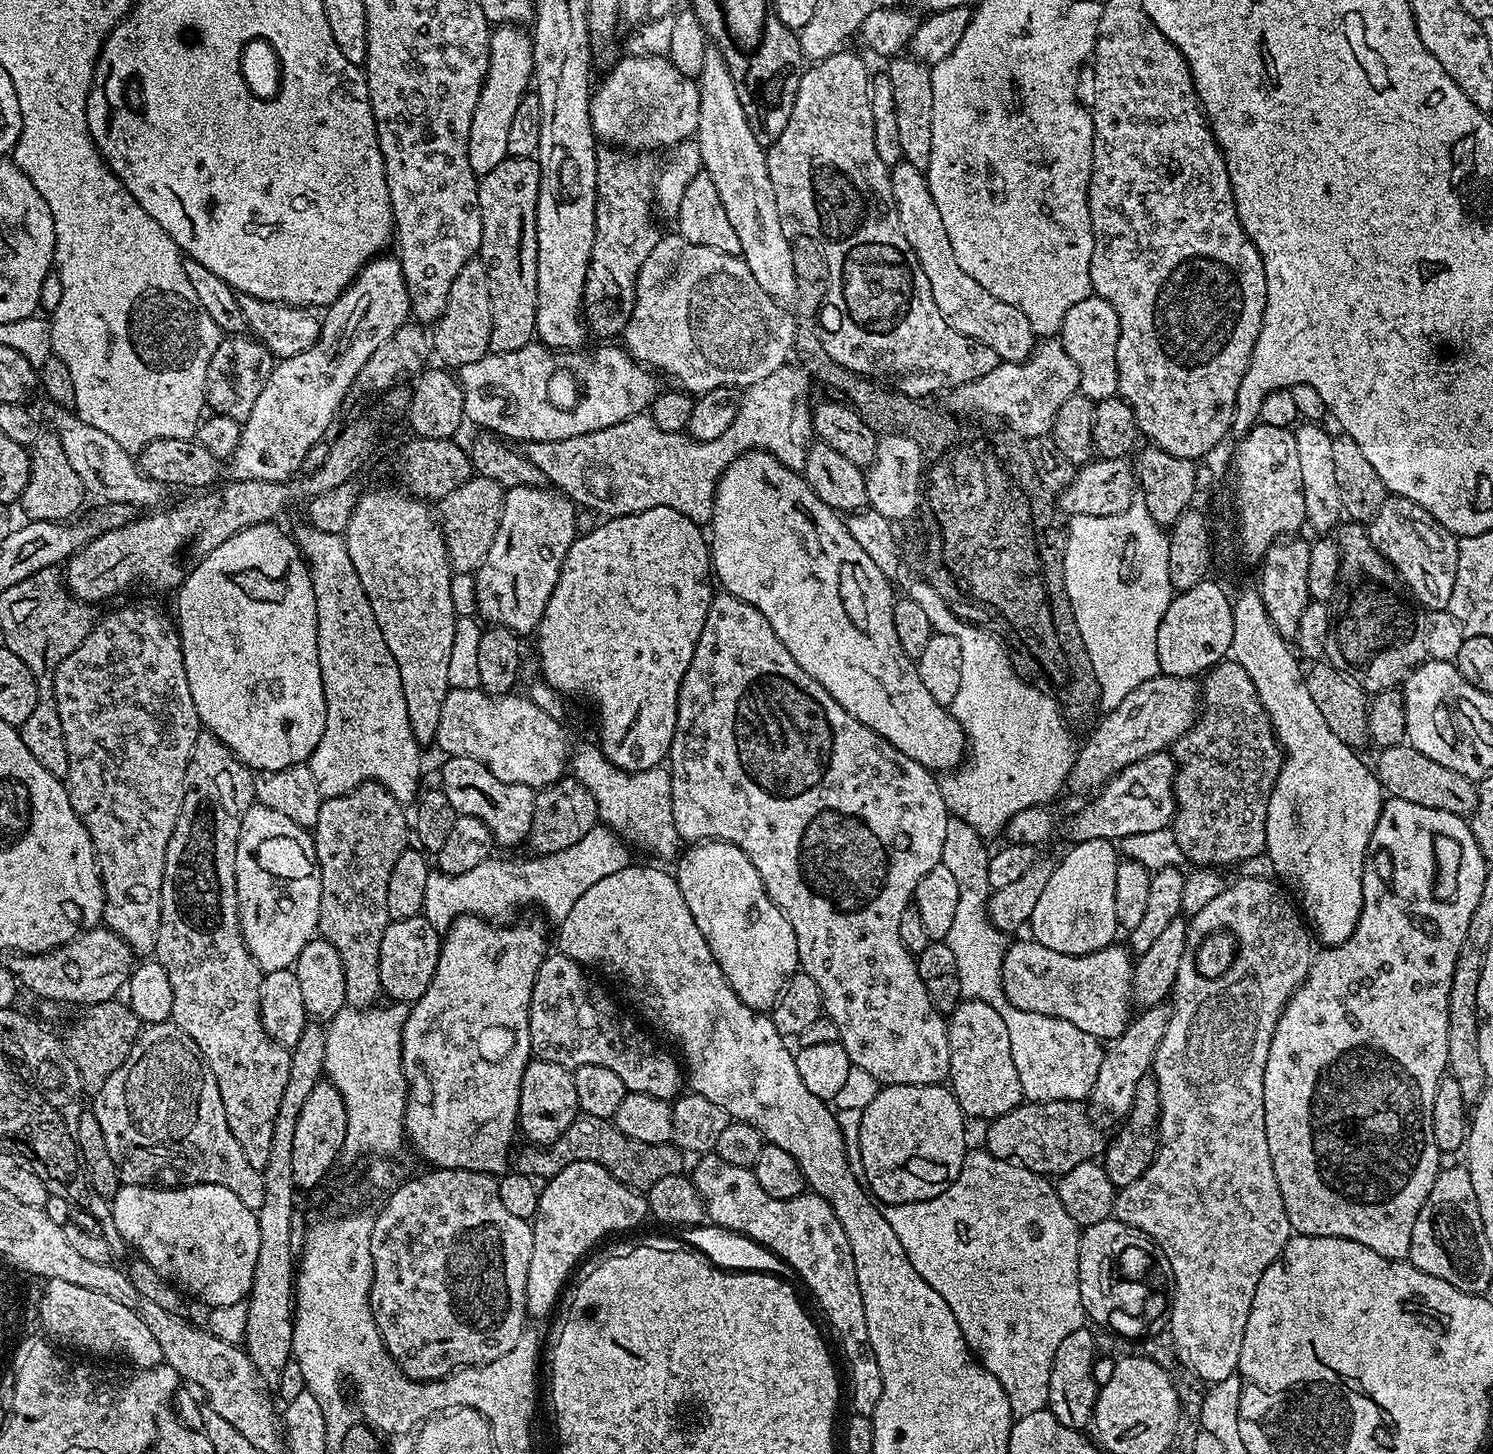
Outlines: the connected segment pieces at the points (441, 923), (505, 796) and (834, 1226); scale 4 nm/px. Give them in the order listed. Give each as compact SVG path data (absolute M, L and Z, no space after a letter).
M597 826L590 830L574 846L545 856L533 855L532 860L496 860L478 862L474 870L451 876L444 871L429 869L426 878L424 910L422 915L436 930L444 933L459 916L482 916L489 922L504 922L515 908L537 904L548 914L547 919L559 922L570 914L570 909L590 886L602 882L610 874L629 867L633 863L629 845L624 837L610 828Z
M448 756L445 761L440 768L440 776L444 779L442 787L457 814L486 822L501 849L512 848L515 844L523 845L528 839L534 818L536 792L521 784L504 784L473 756Z
M704 1154L690 1168L690 1178L698 1190L704 1203L707 1219L713 1225L728 1228L748 1236L762 1247L776 1253L791 1268L791 1271L804 1279L806 1287L812 1291L814 1299L820 1303L826 1319L832 1323L834 1331L840 1335L840 1344L844 1347L844 1356L848 1359L848 1372L852 1375L852 1409L857 1416L872 1417L878 1406L878 1398L882 1398L882 1370L878 1370L878 1362L874 1358L874 1350L870 1346L870 1334L866 1330L866 1306L862 1306L862 1290L858 1290L858 1274L854 1270L854 1254L850 1250L850 1238L846 1238L846 1230L842 1230L842 1222L838 1222L838 1214L826 1202L826 1198L815 1194L805 1194L794 1198L770 1198L762 1186L758 1186L758 1178L751 1168L730 1166L730 1162L722 1162L714 1154Z

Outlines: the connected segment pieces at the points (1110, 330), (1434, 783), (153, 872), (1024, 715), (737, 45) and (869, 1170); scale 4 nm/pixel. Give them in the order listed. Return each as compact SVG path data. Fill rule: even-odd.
M1095 294L1082 298L1070 310L1066 310L1066 318L1062 318L1062 326L1058 339L1066 354L1078 368L1080 379L1079 395L1090 398L1094 402L1105 400L1119 393L1118 386L1118 310L1106 302L1106 298Z
M1407 742L1383 748L1379 751L1374 771L1380 781L1381 789L1389 797L1402 798L1403 801L1415 802L1434 810L1444 810L1447 813L1470 816L1477 808L1477 785L1467 776L1441 766L1433 759L1426 757Z
M120 608L105 620L103 617L82 646L58 666L54 698L66 738L70 806L90 834L104 884L103 923L123 938L137 957L151 957L158 942L166 846L184 801L186 766L202 731L194 698L190 698L175 623L156 608Z
M920 578L914 581L909 586L906 596L907 599L918 602L918 606L922 606L926 618L930 618L933 633L950 634L958 638L958 646L962 646L962 683L958 686L958 695L954 697L950 711L964 731L966 759L955 770L939 777L942 802L946 802L951 815L974 826L974 830L980 836L998 836L1009 818L1018 814L1018 810L1047 805L1052 802L1048 800L1054 799L1060 791L1065 791L1068 775L1078 751L1077 745L1072 745L1065 713L1049 693L1021 687L1016 677L1009 672L1003 652L997 648L995 640L981 635L970 625L961 627L961 621L928 585L927 579Z
M771 8L770 30L764 30L770 34L762 34L762 24L760 24L758 38L752 44L742 42L734 34L730 20L728 20L728 28L732 32L732 44L726 36L726 42L728 42L726 66L729 67L730 75L734 78L734 86L737 87L739 101L742 104L742 109L745 110L746 120L765 150L772 147L778 134L782 134L782 130L786 130L786 122L790 122L790 110L794 110L794 98L798 94L798 86L806 67L806 57L800 48L797 33L788 28L782 22L782 18L776 20L776 30L772 30L774 28L772 15L775 13L776 9Z
M890 1084L881 1087L880 1092L859 1113L860 1120L860 1164L864 1167L862 1180L867 1191L881 1205L909 1204L919 1200L929 1200L942 1194L958 1178L962 1162L970 1151L968 1140L964 1137L964 1111L958 1106L951 1087L938 1084L926 1086L902 1086Z

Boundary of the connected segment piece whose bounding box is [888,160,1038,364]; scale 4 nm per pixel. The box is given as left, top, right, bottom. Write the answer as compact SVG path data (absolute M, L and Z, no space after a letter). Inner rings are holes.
M901 160L891 165L888 177L902 234L906 234L906 242L910 242L910 250L914 250L918 258L918 266L922 266L922 274L926 274L926 282L930 282L938 314L942 314L942 318L946 318L946 322L958 330L958 334L990 346L990 350L994 350L1001 361L1019 364L1027 360L1038 343L1036 331L1030 326L1026 314L1018 310L1018 306L1010 306L1010 302L994 298L990 290L978 286L978 282L974 282L974 278L970 278L970 274L958 266L958 258L954 258L954 246L950 246L950 238L946 238L942 214L938 214L934 194L930 194L925 169L910 166L910 162Z

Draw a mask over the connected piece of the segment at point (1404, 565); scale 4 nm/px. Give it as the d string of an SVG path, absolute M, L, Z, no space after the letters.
M1389 495L1382 502L1382 510L1367 525L1370 542L1382 555L1391 562L1394 570L1404 582L1413 600L1425 610L1444 610L1450 602L1450 594L1454 588L1455 571L1458 568L1457 536L1446 530L1422 506L1410 502L1410 498Z

